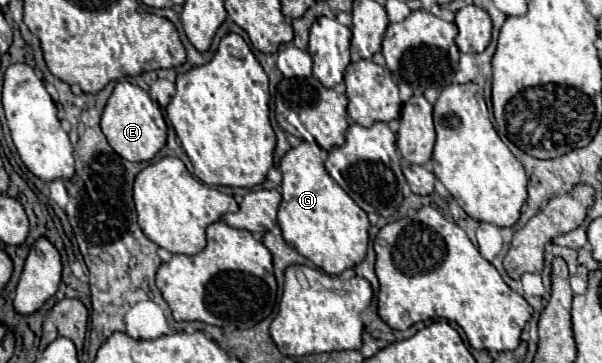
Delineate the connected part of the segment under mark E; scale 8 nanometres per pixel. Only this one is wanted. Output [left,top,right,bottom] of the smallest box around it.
[101,81,167,161]

